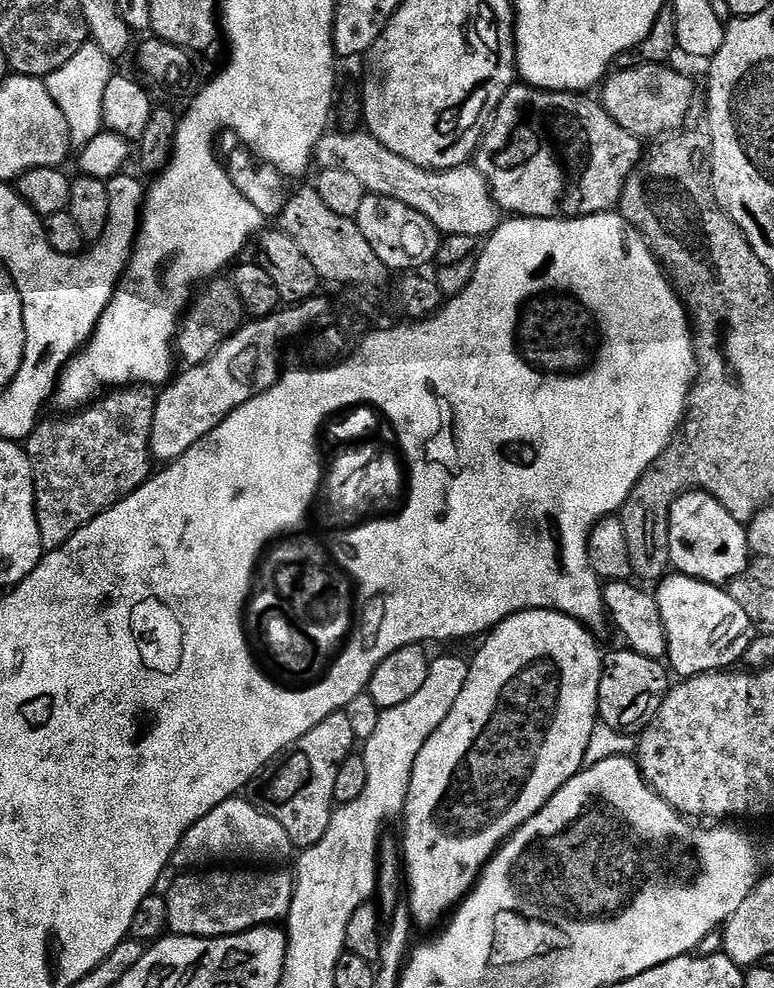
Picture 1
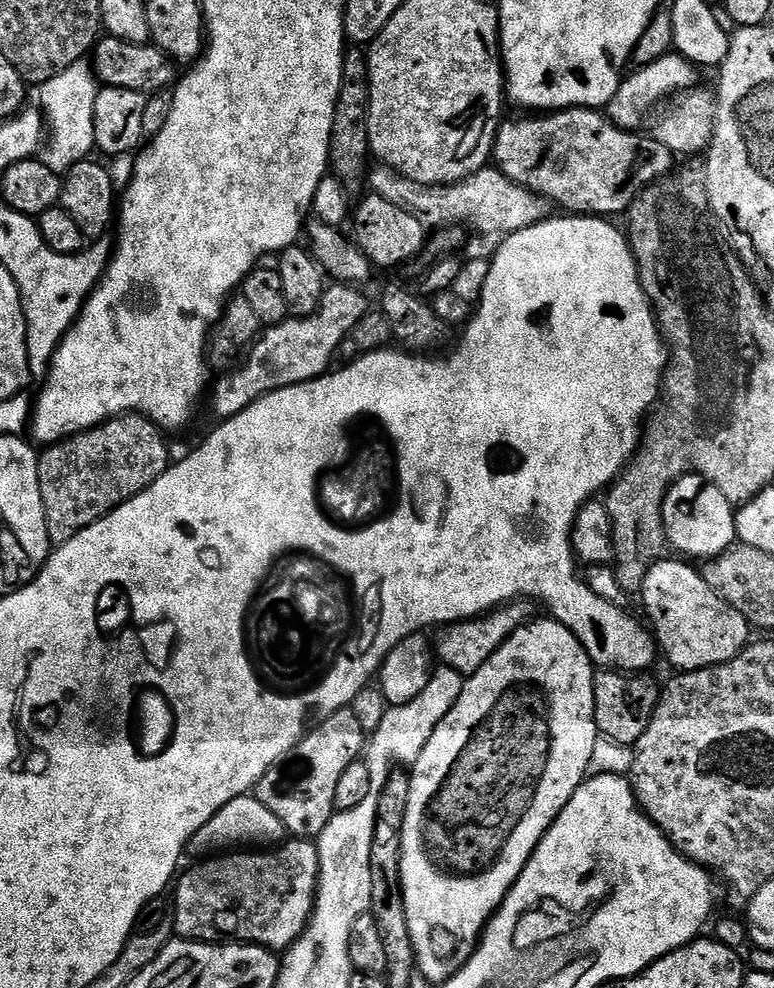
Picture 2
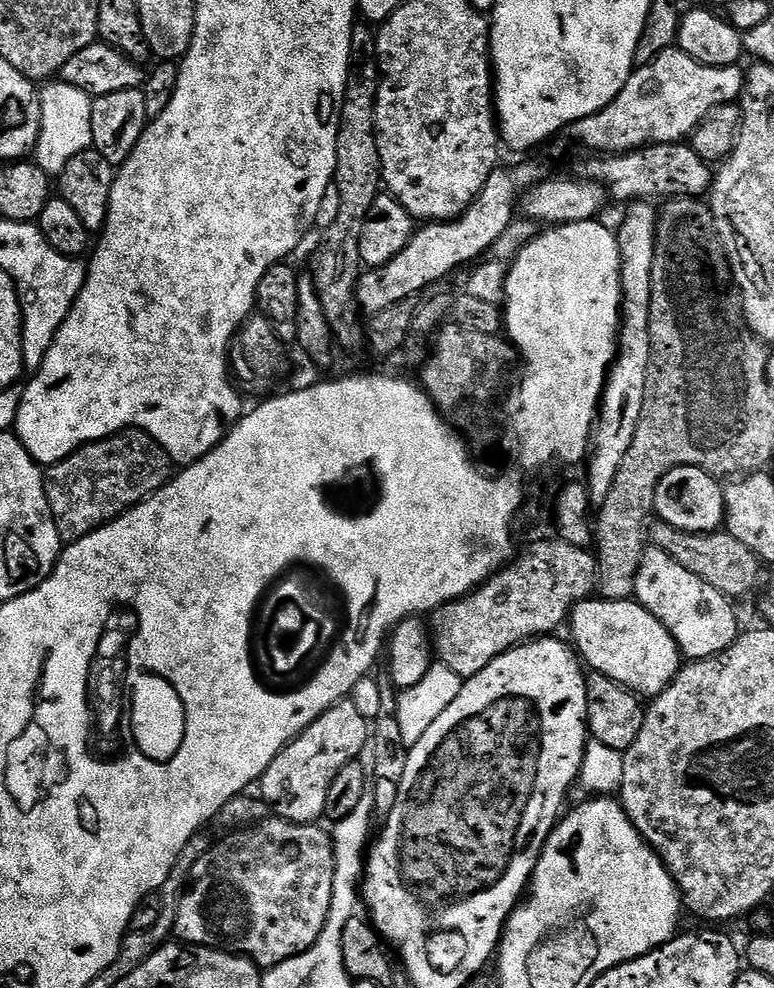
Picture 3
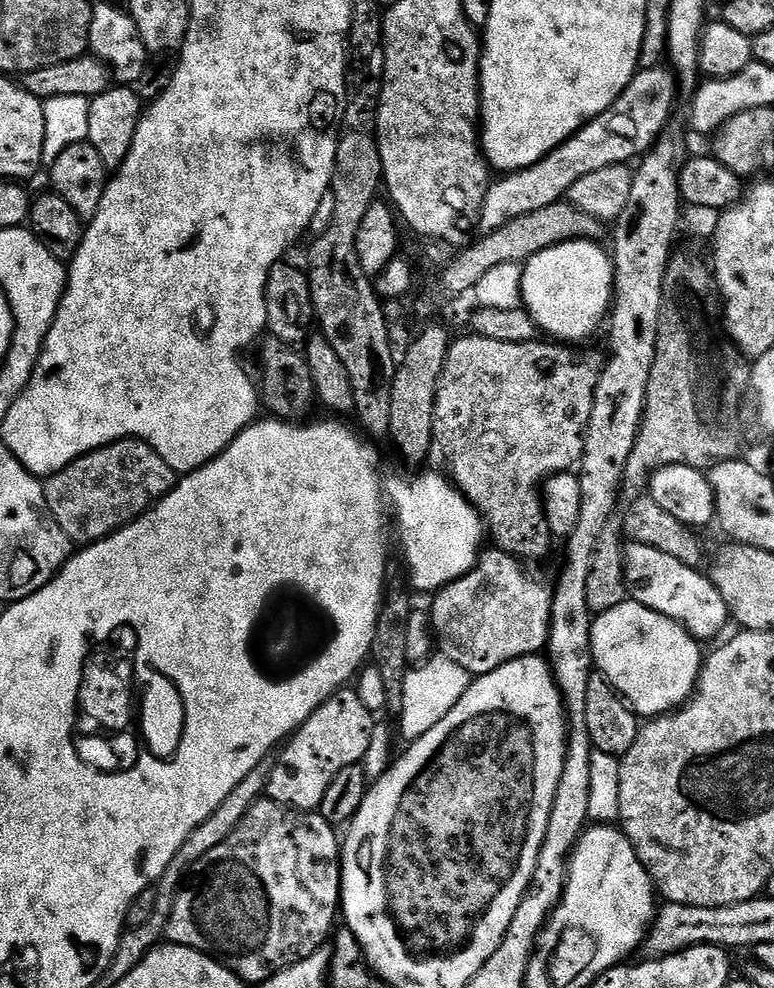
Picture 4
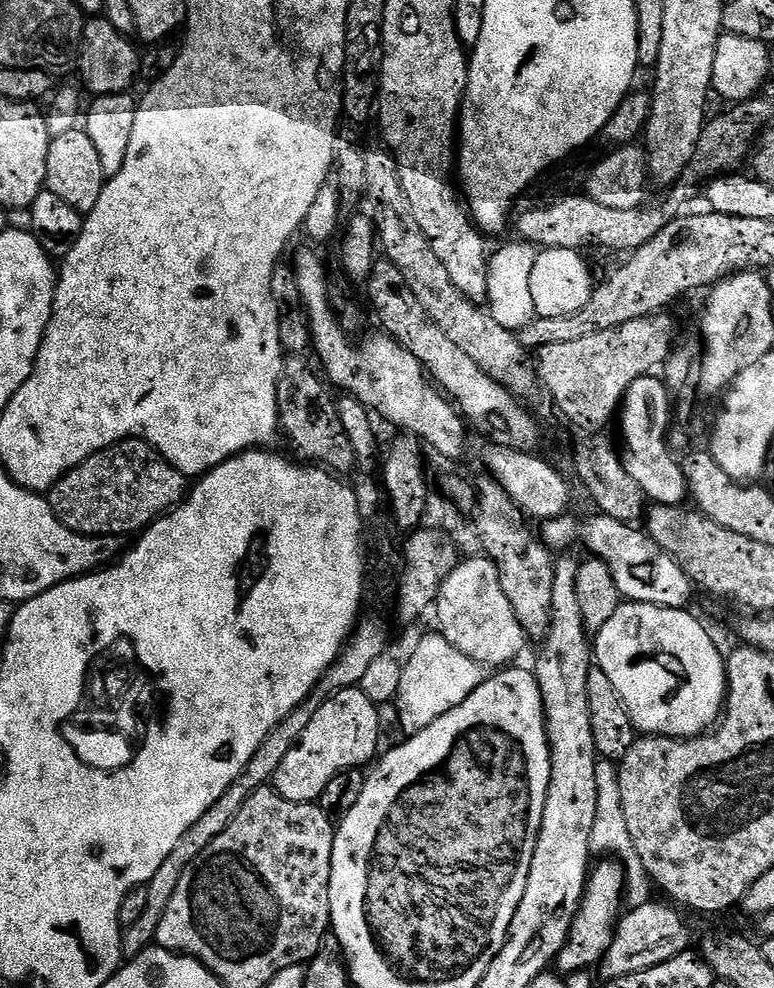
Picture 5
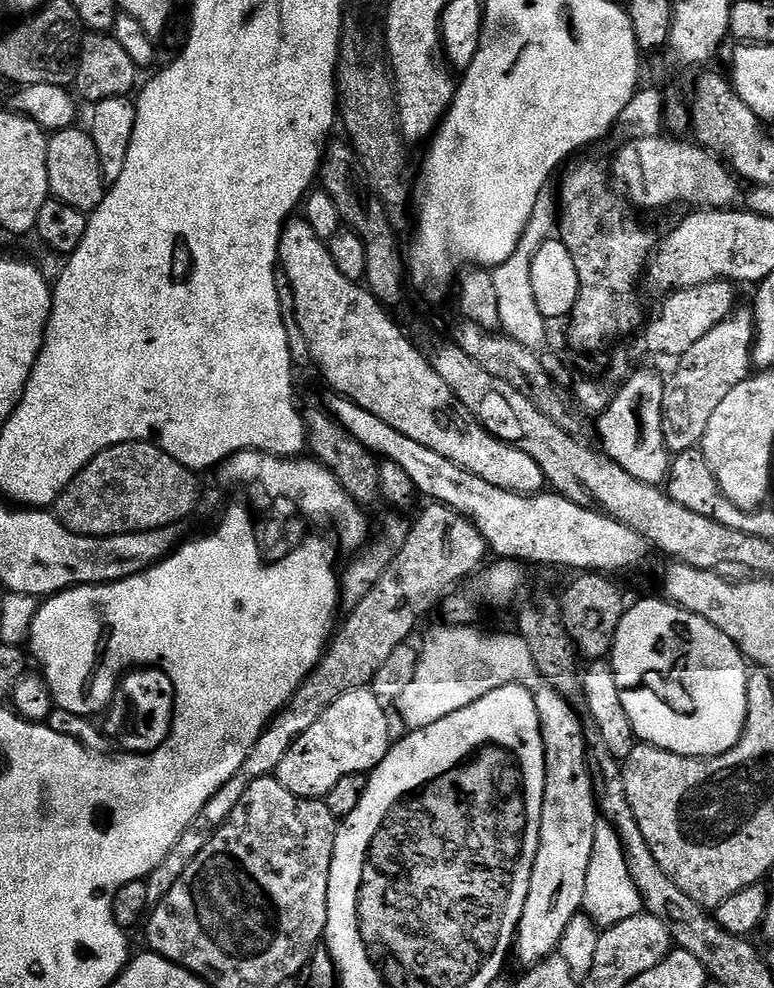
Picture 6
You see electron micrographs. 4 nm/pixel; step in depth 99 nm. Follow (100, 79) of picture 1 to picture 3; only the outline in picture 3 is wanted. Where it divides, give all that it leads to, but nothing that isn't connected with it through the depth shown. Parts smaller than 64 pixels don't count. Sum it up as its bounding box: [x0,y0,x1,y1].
[32,80,93,178]

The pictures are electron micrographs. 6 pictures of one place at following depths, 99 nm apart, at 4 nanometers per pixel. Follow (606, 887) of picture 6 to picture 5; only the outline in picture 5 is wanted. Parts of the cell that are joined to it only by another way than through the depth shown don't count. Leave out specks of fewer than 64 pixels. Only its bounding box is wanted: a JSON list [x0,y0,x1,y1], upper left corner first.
[590,759,654,907]

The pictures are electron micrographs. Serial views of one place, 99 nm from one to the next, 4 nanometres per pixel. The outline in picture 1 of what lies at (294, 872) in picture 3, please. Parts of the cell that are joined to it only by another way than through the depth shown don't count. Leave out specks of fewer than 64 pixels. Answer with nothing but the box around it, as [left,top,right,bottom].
[166,870,296,936]

